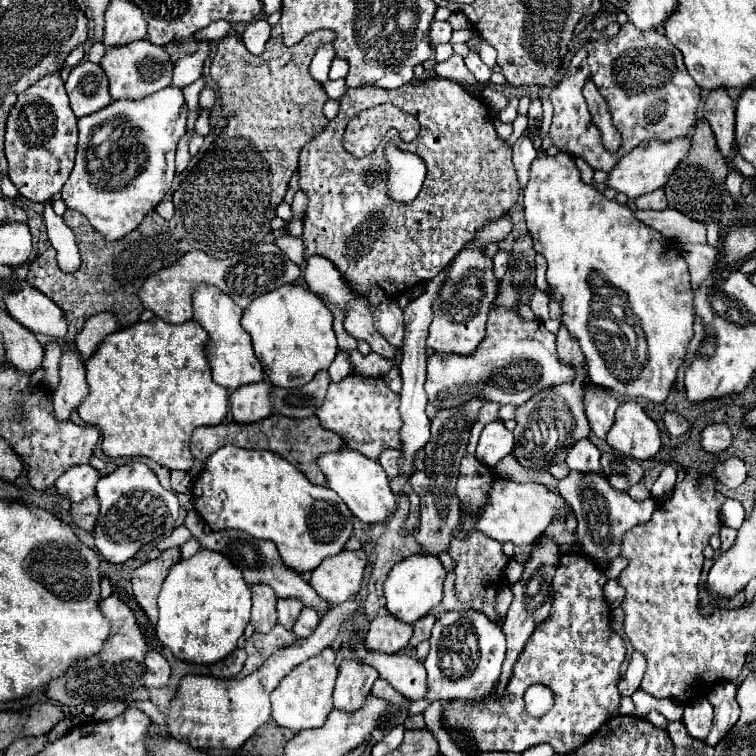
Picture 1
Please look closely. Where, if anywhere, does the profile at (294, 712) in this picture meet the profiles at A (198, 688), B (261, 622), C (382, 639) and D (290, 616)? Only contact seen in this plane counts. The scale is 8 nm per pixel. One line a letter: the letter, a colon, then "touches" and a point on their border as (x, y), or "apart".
A: touches (285, 676)
B: apart
C: apart
D: apart

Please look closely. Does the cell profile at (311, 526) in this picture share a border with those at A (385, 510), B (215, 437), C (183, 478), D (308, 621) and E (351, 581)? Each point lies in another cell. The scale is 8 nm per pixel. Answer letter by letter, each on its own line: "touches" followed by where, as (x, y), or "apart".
A: touches (342, 500)
B: touches (271, 452)
C: touches (192, 486)
D: apart
E: touches (326, 558)

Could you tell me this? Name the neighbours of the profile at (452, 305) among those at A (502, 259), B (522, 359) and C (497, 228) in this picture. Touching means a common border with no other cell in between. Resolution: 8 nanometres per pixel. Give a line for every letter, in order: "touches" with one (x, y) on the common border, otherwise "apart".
A: touches (493, 269)
B: touches (479, 343)
C: touches (478, 244)

